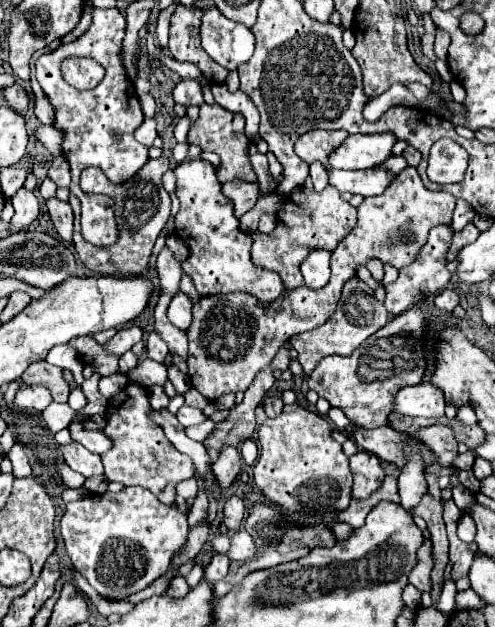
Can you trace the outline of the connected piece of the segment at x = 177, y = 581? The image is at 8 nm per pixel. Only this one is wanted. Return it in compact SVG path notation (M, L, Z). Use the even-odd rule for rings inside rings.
M179 574L173 576L173 580L171 580L169 588L167 588L167 594L173 596L173 598L183 598L183 596L187 596L187 592L189 592L189 586L187 586L185 578L179 576Z

